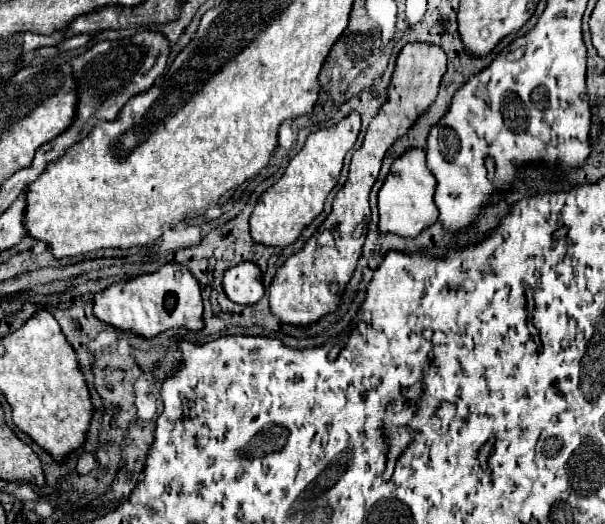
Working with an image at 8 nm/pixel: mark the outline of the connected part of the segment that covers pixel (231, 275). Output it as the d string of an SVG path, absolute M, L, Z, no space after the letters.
M238 263L224 273L224 291L238 305L254 305L264 295L262 271L256 263Z

